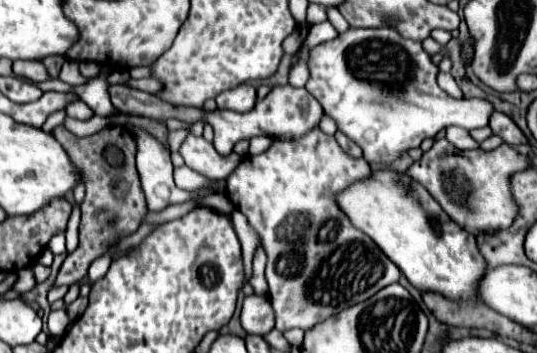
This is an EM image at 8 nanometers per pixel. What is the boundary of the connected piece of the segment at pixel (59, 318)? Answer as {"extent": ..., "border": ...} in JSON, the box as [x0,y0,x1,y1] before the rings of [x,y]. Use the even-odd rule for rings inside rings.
{"extent":[47,309,70,337],"border":[[[64,309],[52,311],[47,322],[49,333],[55,337],[62,337],[68,331],[70,323],[68,313]]]}

